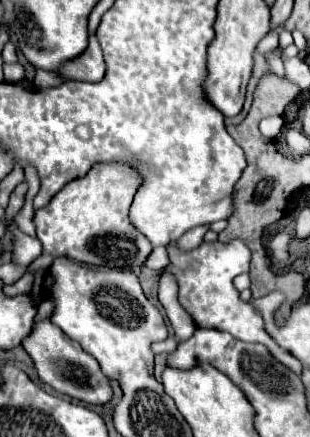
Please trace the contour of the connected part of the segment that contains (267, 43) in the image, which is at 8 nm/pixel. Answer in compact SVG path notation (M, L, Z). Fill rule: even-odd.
M283 27L269 32L257 45L255 53L265 54L274 50L279 45L279 34Z

